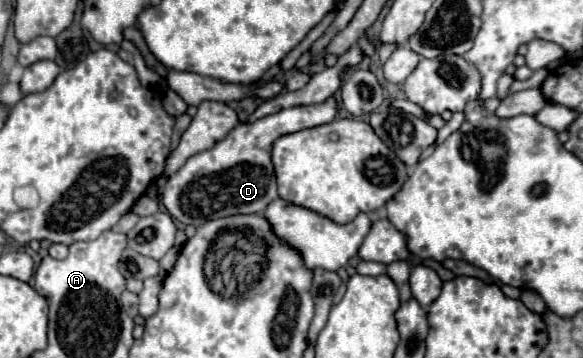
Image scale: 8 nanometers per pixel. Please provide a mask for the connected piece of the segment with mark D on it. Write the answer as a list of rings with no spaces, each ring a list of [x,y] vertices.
[[[331,96],[321,104],[285,108],[277,114],[269,114],[255,122],[237,124],[229,136],[217,142],[211,150],[191,156],[185,166],[175,172],[163,190],[163,204],[169,214],[183,224],[201,226],[209,220],[231,214],[263,212],[273,200],[277,200],[275,170],[271,164],[271,146],[281,134],[291,134],[303,128],[327,124],[337,114],[337,102]]]

